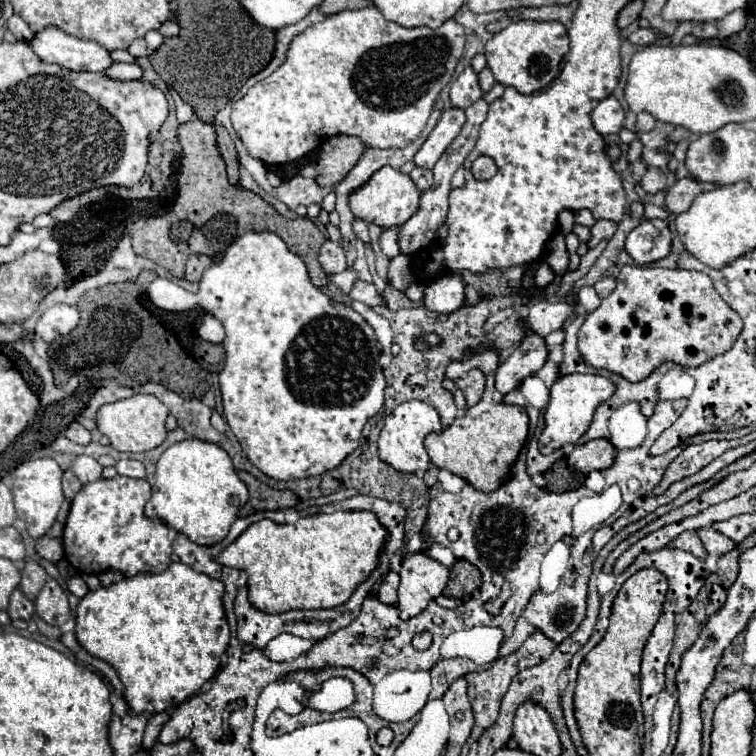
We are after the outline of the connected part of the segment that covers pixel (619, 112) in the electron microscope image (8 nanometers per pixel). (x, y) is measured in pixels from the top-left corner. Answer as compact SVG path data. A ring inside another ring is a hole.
M614 96L604 98L592 112L592 122L598 134L608 136L608 134L618 134L622 130L624 122L624 110L618 104Z

